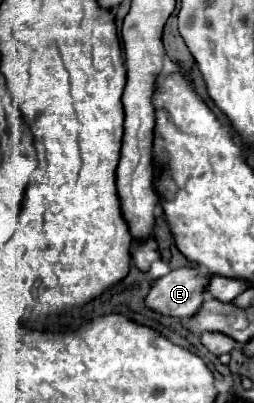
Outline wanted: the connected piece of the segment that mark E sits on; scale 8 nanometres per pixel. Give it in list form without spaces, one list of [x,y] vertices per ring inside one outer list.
[[[178,268],[170,274],[158,278],[148,296],[146,306],[174,318],[192,318],[194,312],[200,310],[206,294],[206,286],[210,284],[210,274],[200,276],[198,268]]]

